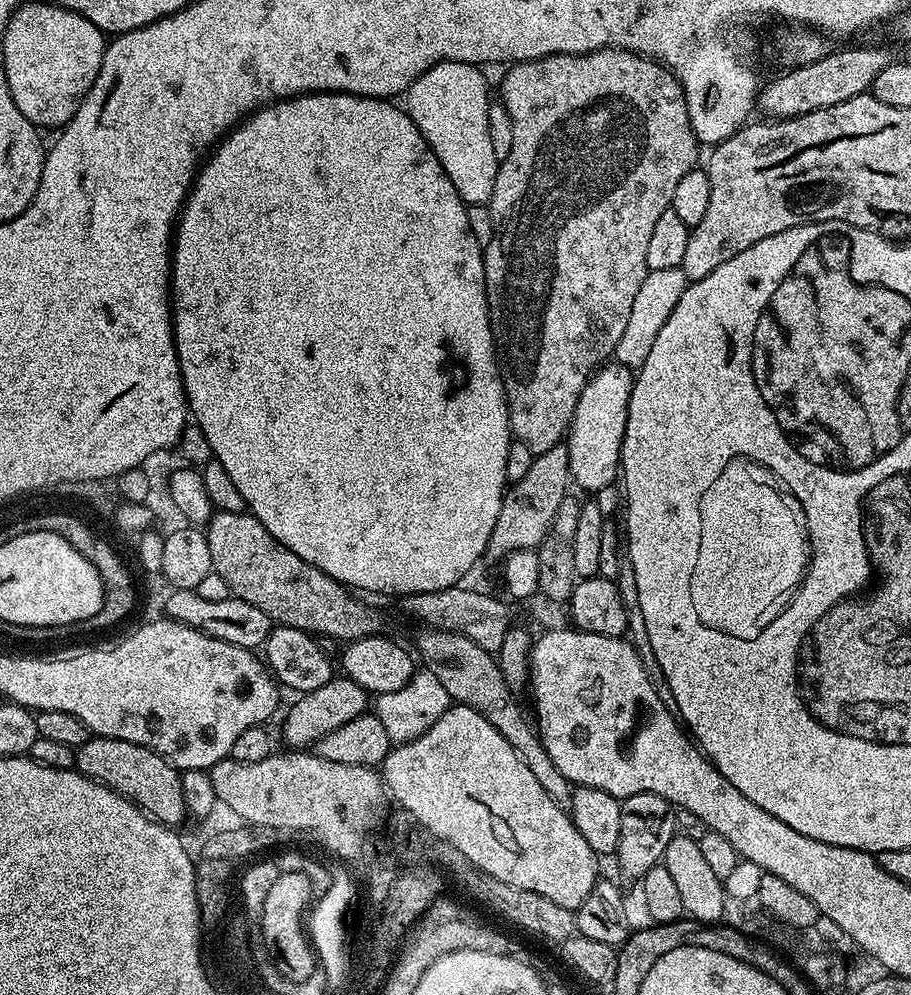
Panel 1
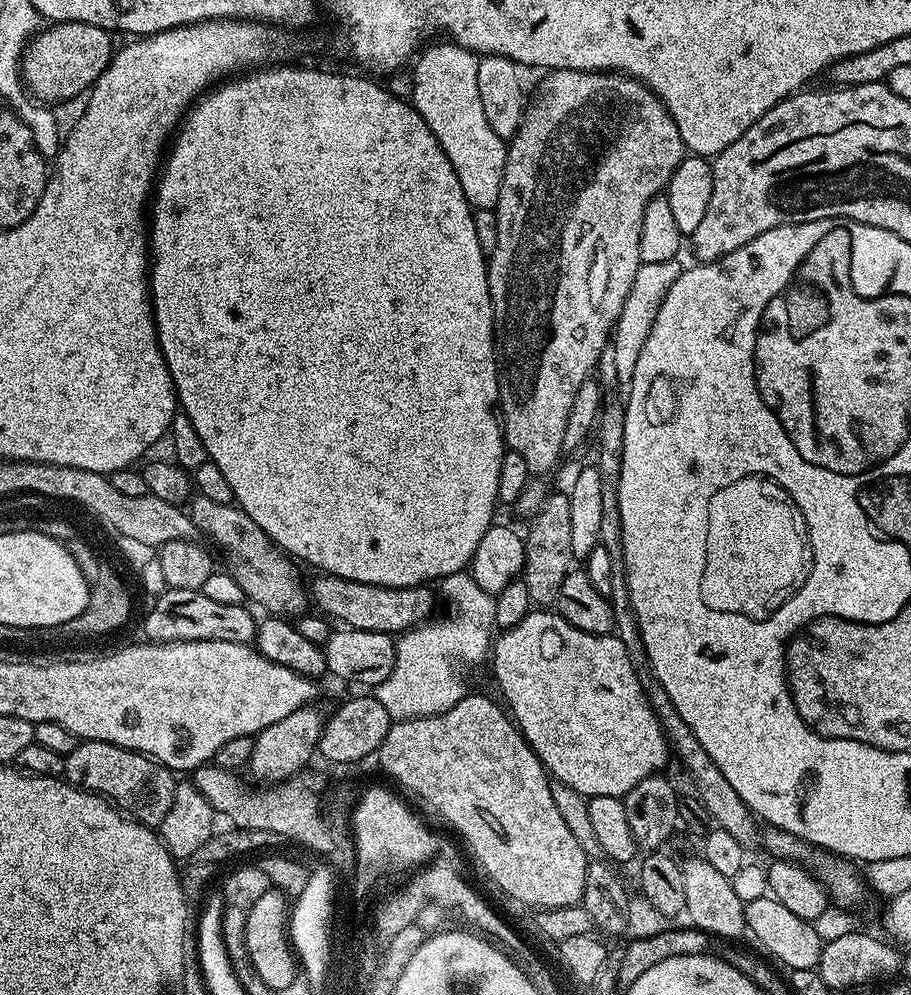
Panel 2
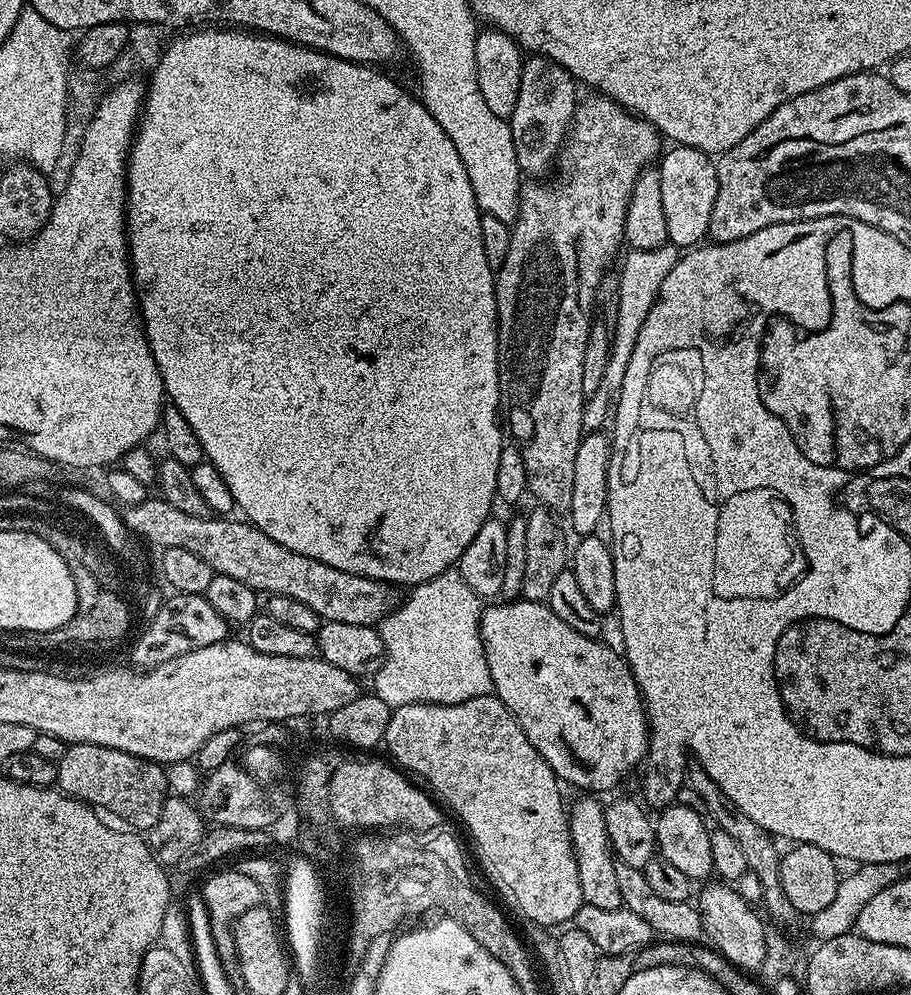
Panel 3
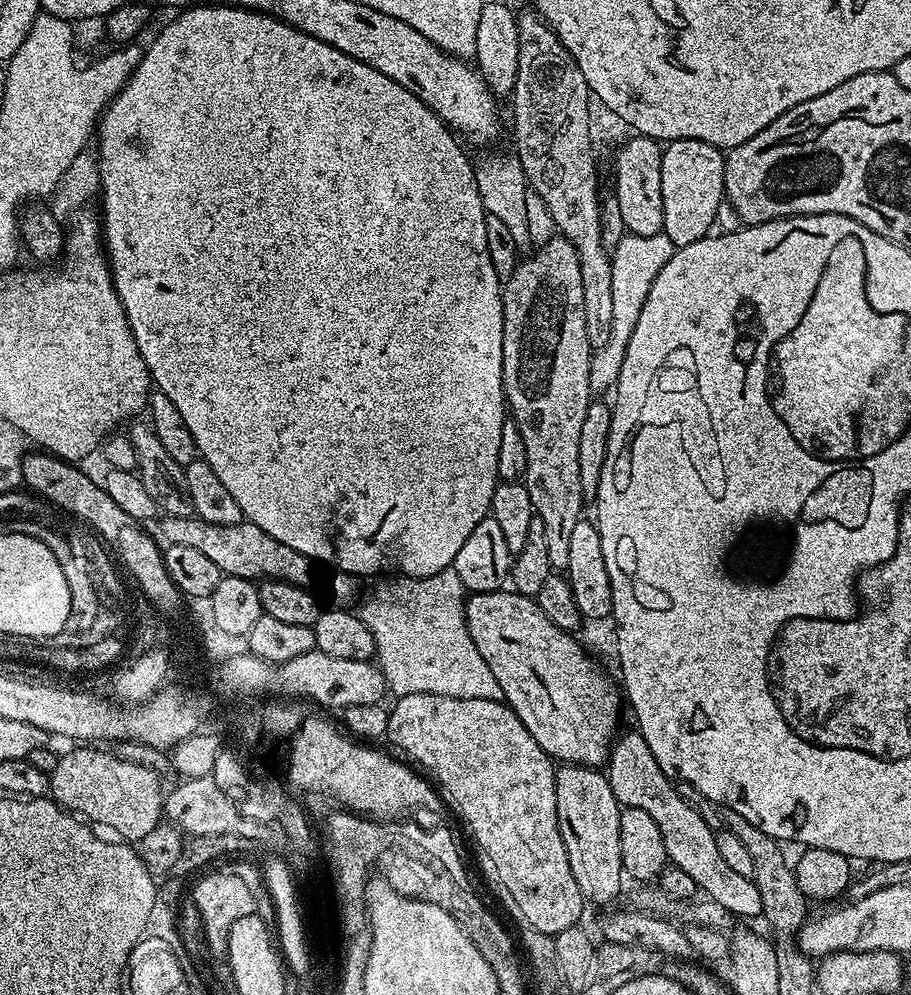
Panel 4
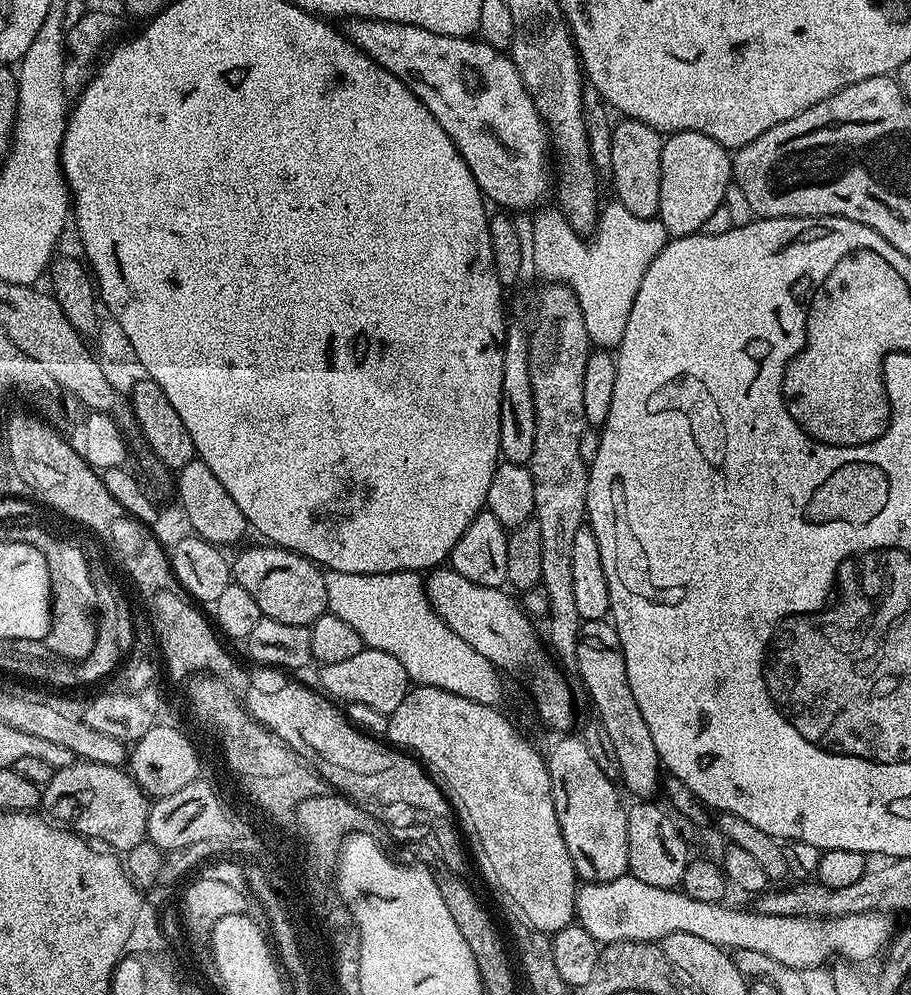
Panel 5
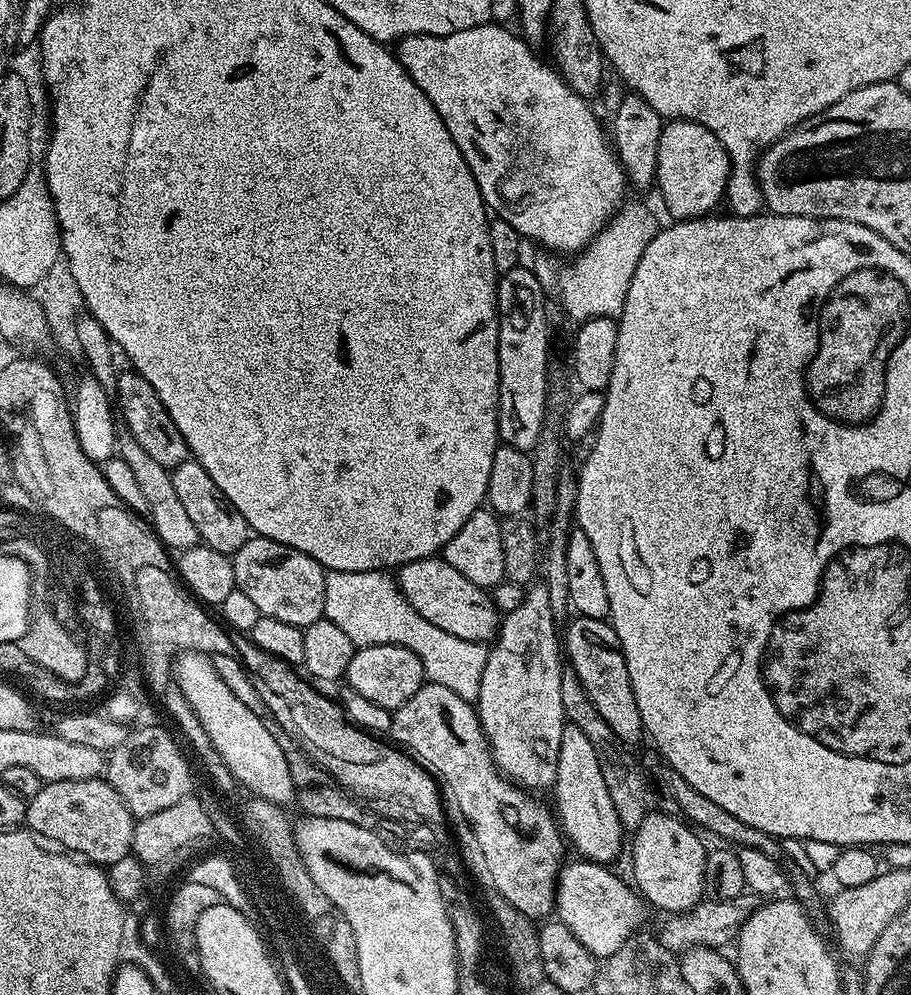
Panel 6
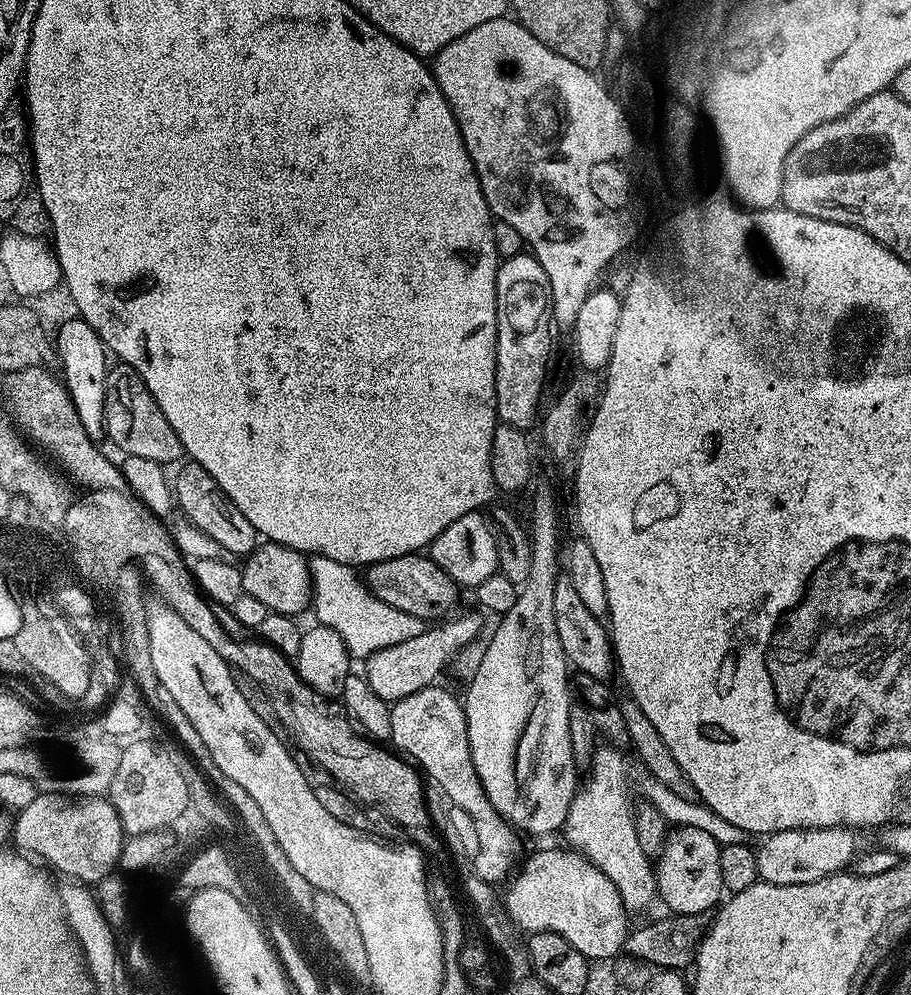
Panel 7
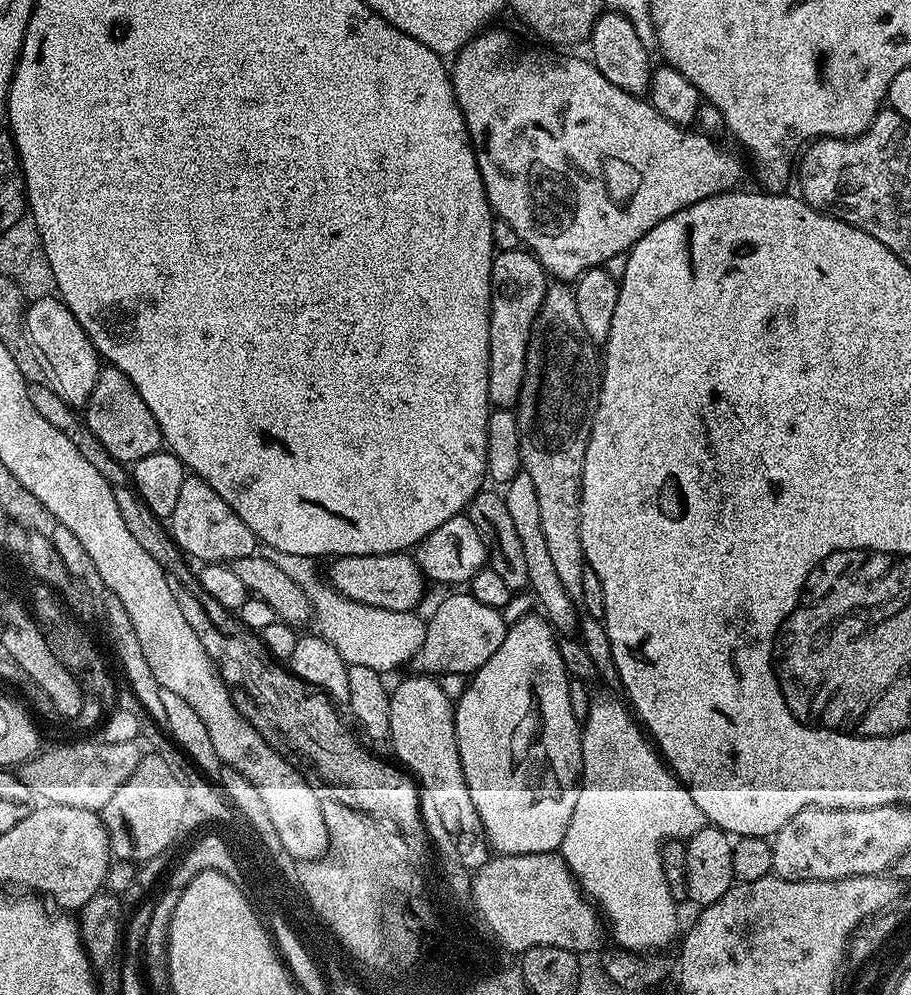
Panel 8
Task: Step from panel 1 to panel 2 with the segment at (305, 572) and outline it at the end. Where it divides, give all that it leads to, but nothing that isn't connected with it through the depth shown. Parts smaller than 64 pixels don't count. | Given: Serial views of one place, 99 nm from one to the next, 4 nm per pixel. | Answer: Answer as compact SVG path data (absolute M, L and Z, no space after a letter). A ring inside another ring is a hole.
M199 494L191 497L190 515L201 533L205 532L206 535L212 536L213 542L218 547L225 548L229 552L227 571L231 572L234 582L238 582L238 586L242 586L245 597L249 601L253 600L253 602L251 601L253 605L261 604L266 610L265 613L281 618L299 618L309 611L310 588L306 580L300 577L299 570L296 569L297 561L277 548L276 543L264 533L262 526L258 526L258 522L254 522L254 518L246 515L235 503L213 502L210 498Z

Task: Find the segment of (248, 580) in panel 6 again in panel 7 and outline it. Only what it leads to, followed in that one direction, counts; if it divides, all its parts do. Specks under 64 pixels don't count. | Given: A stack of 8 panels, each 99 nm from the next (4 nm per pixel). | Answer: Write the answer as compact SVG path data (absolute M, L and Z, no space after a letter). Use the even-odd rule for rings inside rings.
M264 542L249 553L244 563L241 567L244 592L262 602L269 611L294 618L298 613L309 609L312 578L309 574L307 557L303 553L293 548L282 547L281 544Z

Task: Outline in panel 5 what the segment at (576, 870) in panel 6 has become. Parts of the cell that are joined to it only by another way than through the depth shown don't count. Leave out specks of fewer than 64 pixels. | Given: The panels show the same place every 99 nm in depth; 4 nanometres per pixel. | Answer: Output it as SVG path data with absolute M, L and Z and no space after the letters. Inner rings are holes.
M631 874L622 878L614 878L614 882L601 884L581 883L576 889L575 919L603 946L623 940L643 940L659 942L671 932L694 934L706 942L714 942L714 946L725 950L741 948L742 950L758 950L761 954L774 958L776 963L801 970L816 968L819 964L827 965L833 958L843 958L849 962L872 960L889 947L894 936L892 930L893 917L887 912L863 912L862 914L846 914L845 916L762 916L755 910L743 912L740 908L727 908L727 903L711 904L698 902L698 898L690 898L683 890L676 888L659 888L650 886Z

